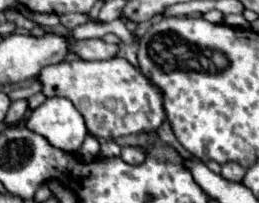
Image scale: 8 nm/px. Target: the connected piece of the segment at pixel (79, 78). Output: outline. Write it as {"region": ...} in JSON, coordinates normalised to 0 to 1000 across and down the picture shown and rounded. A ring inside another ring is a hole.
{"region":[[[425,286],[386,305],[232,305],[201,335],[162,335],[162,355],[147,365],[147,404],[162,414],[170,473],[263,483],[324,571],[340,650],[371,680],[456,680],[494,660],[587,650],[641,581],[618,453],[579,414],[571,384],[548,374],[541,345],[525,345],[479,286]]]}

